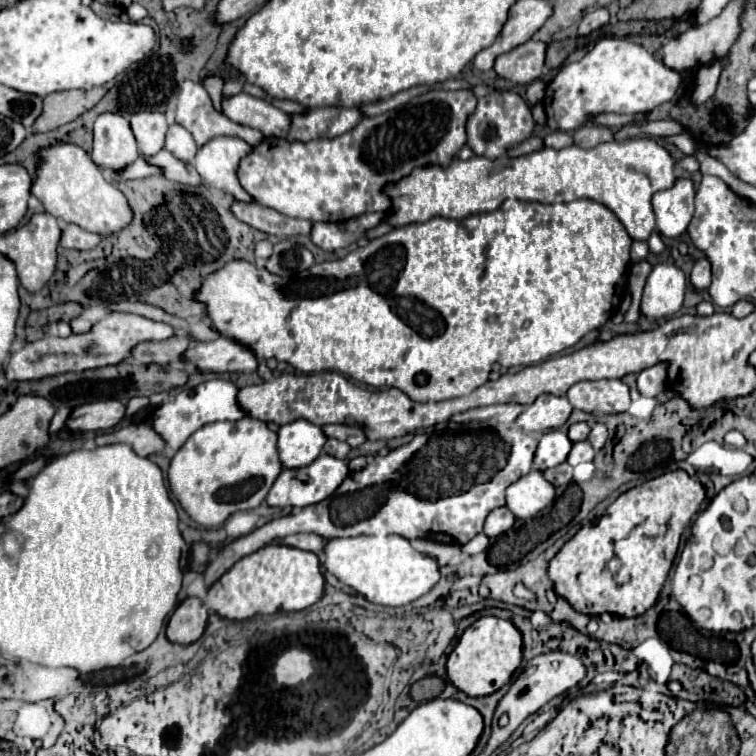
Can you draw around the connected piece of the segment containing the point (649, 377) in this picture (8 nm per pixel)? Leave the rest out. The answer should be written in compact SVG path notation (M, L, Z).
M657 363L657 365L641 371L637 377L639 393L647 395L647 397L657 397L657 393L661 393L667 385L667 367L669 367L669 363Z

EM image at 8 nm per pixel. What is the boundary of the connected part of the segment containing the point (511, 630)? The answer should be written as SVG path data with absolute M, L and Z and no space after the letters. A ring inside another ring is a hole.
M481 617L461 635L457 647L447 659L447 677L463 693L485 697L501 689L518 669L523 657L523 639L519 629L499 617Z

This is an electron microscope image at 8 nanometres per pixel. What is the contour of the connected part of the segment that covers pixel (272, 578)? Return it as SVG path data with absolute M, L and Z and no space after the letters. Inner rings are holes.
M267 545L239 559L217 583L209 587L205 605L227 619L249 619L257 613L269 615L277 611L301 611L317 603L325 589L319 557L311 551L301 551L289 545Z

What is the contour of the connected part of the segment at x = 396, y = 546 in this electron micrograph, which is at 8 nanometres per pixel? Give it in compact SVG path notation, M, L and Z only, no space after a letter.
M359 535L349 539L329 539L323 553L323 565L329 573L333 573L341 583L353 587L357 593L363 593L367 601L385 607L407 605L429 593L441 579L437 559L415 551L411 543L399 535Z

